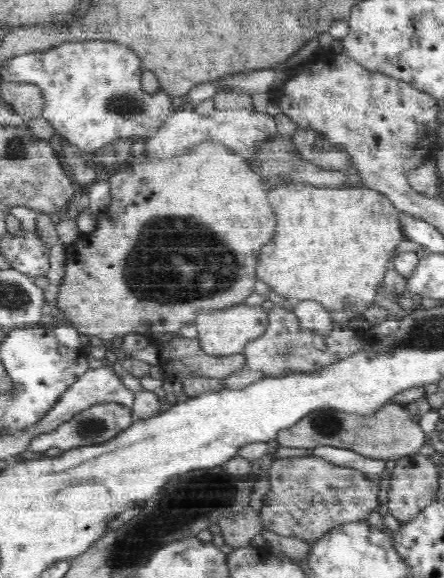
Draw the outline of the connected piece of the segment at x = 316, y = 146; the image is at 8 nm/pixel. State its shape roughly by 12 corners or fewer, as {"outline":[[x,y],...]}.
{"outline":[[297,128],[290,140],[305,160],[343,172],[347,152],[316,130]]}

